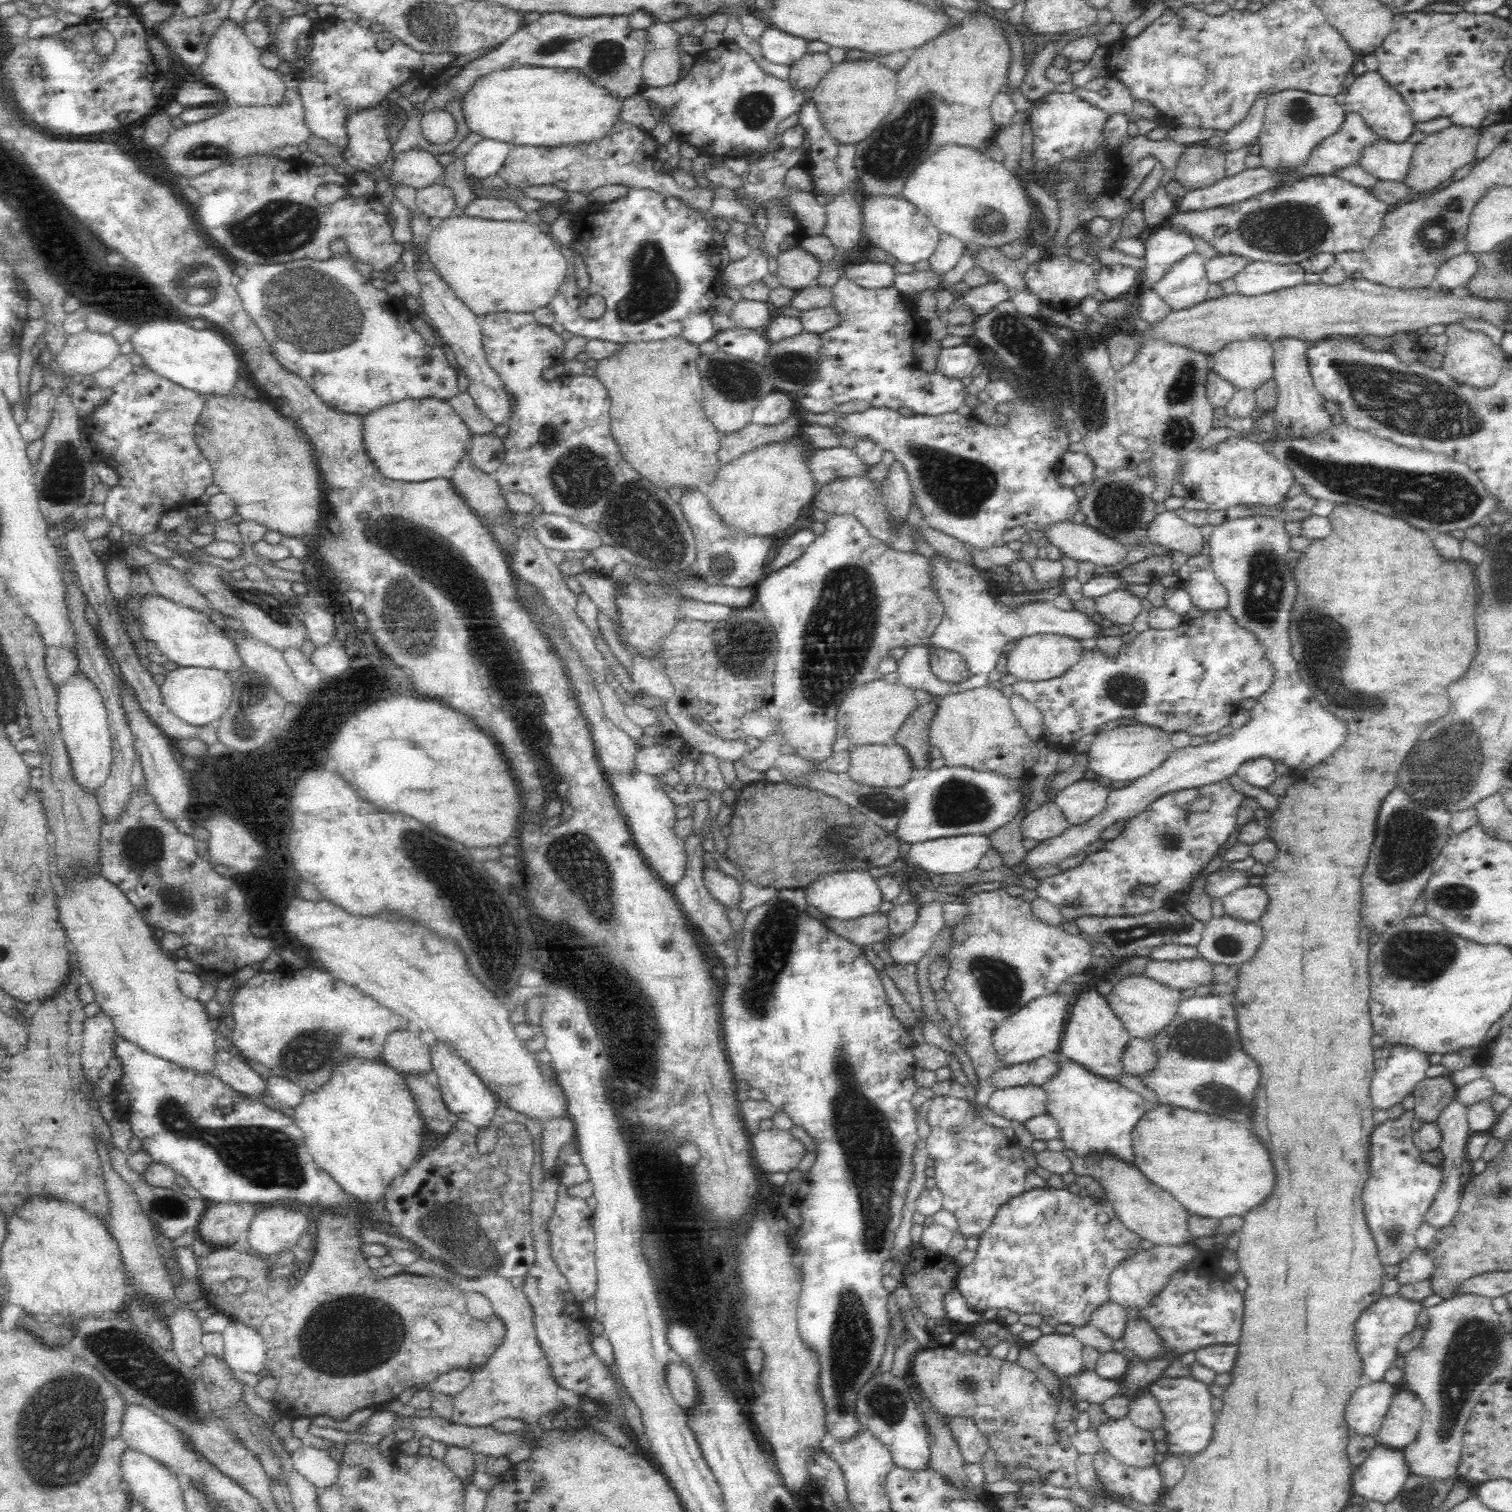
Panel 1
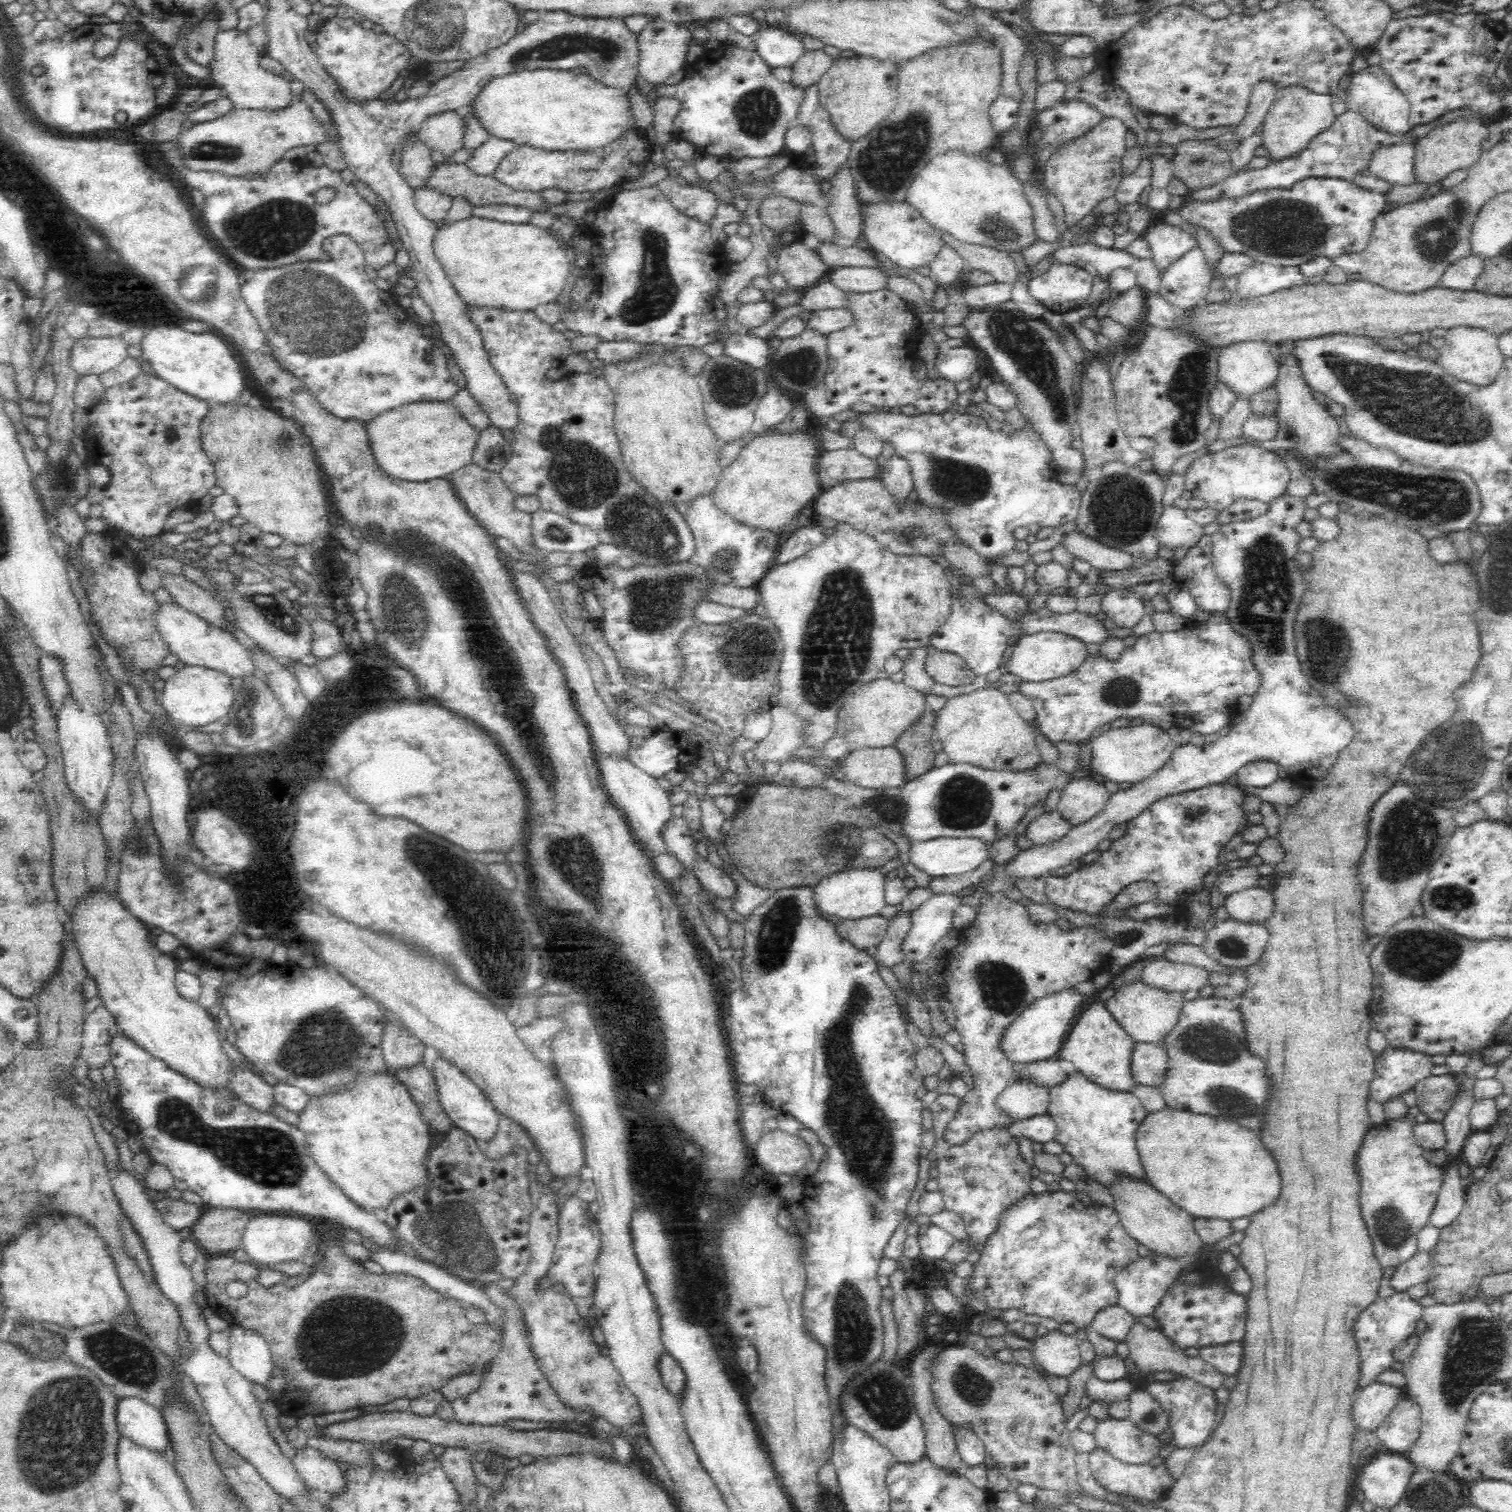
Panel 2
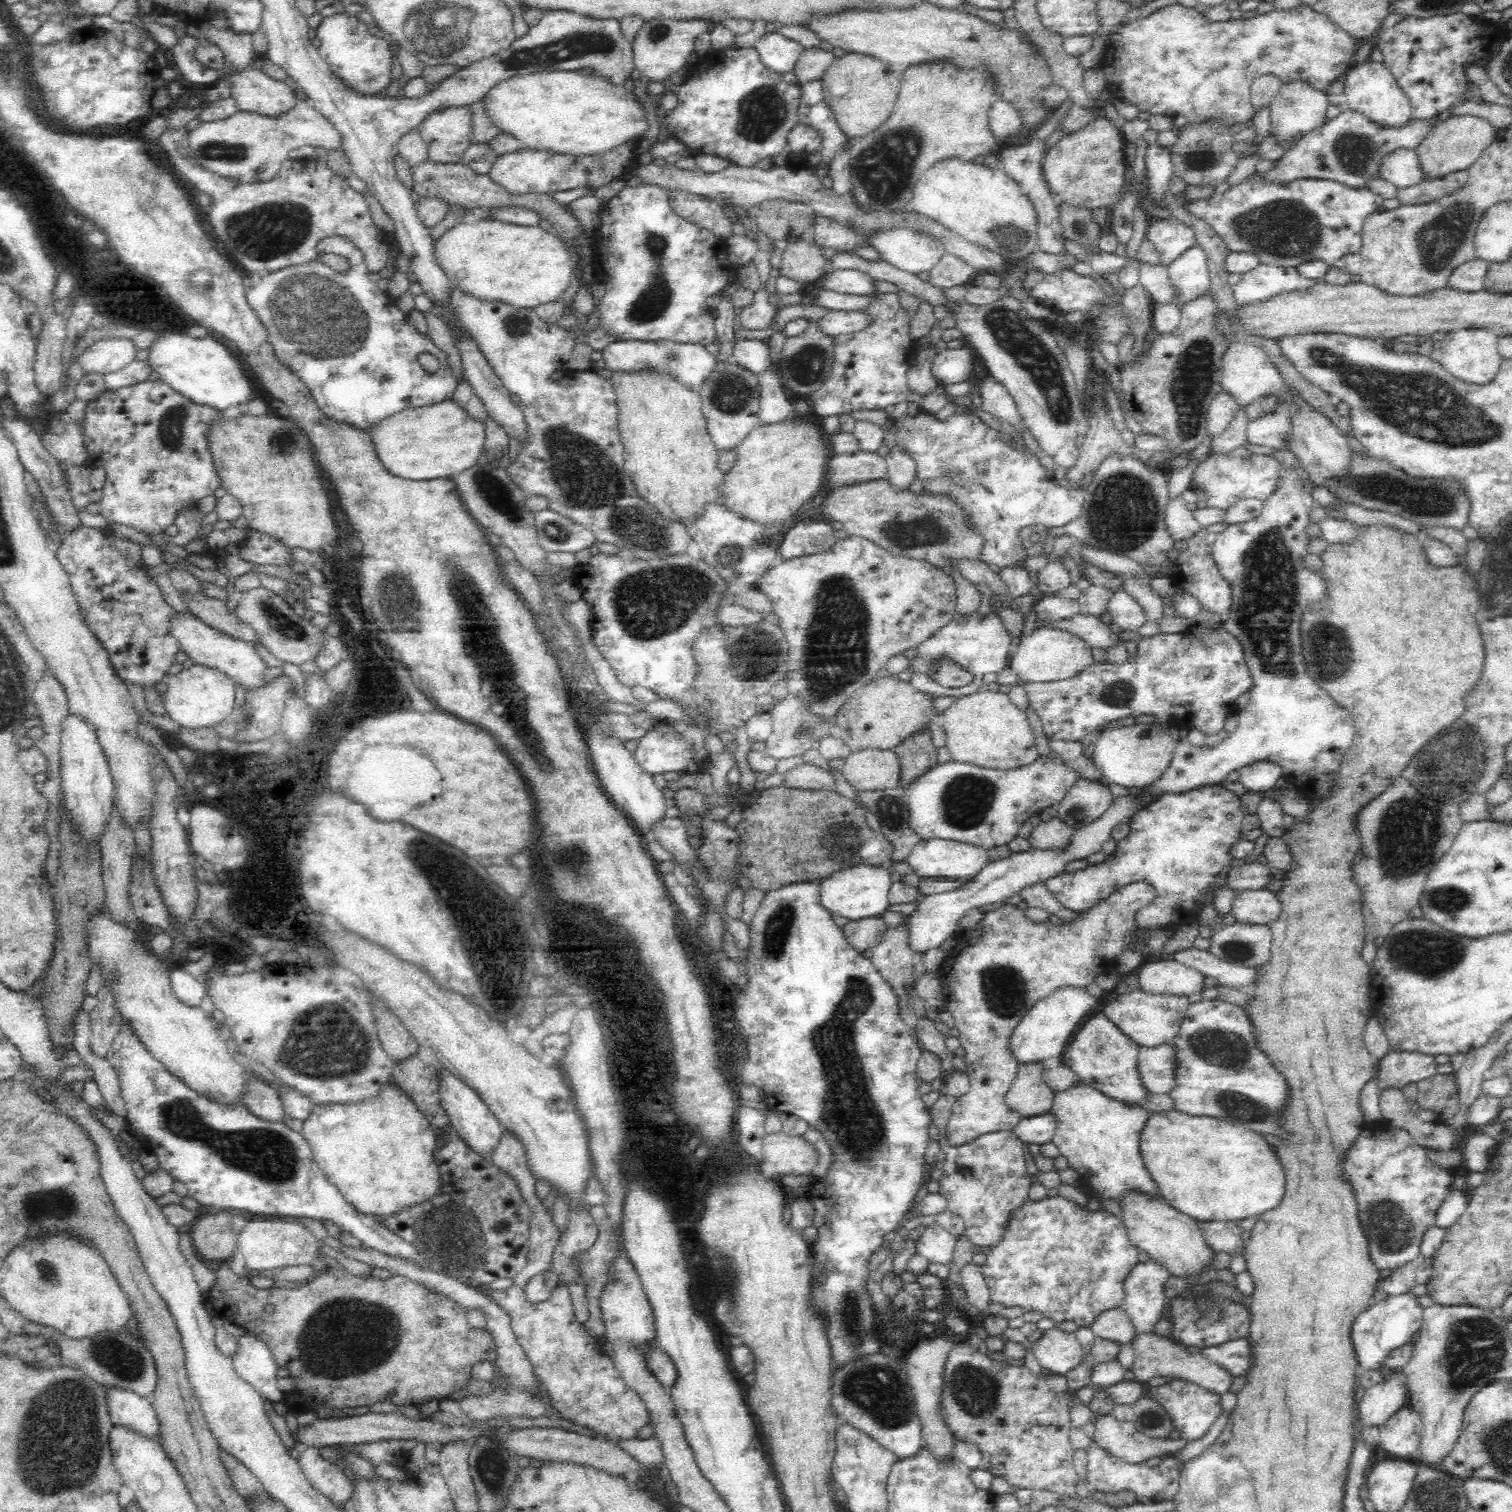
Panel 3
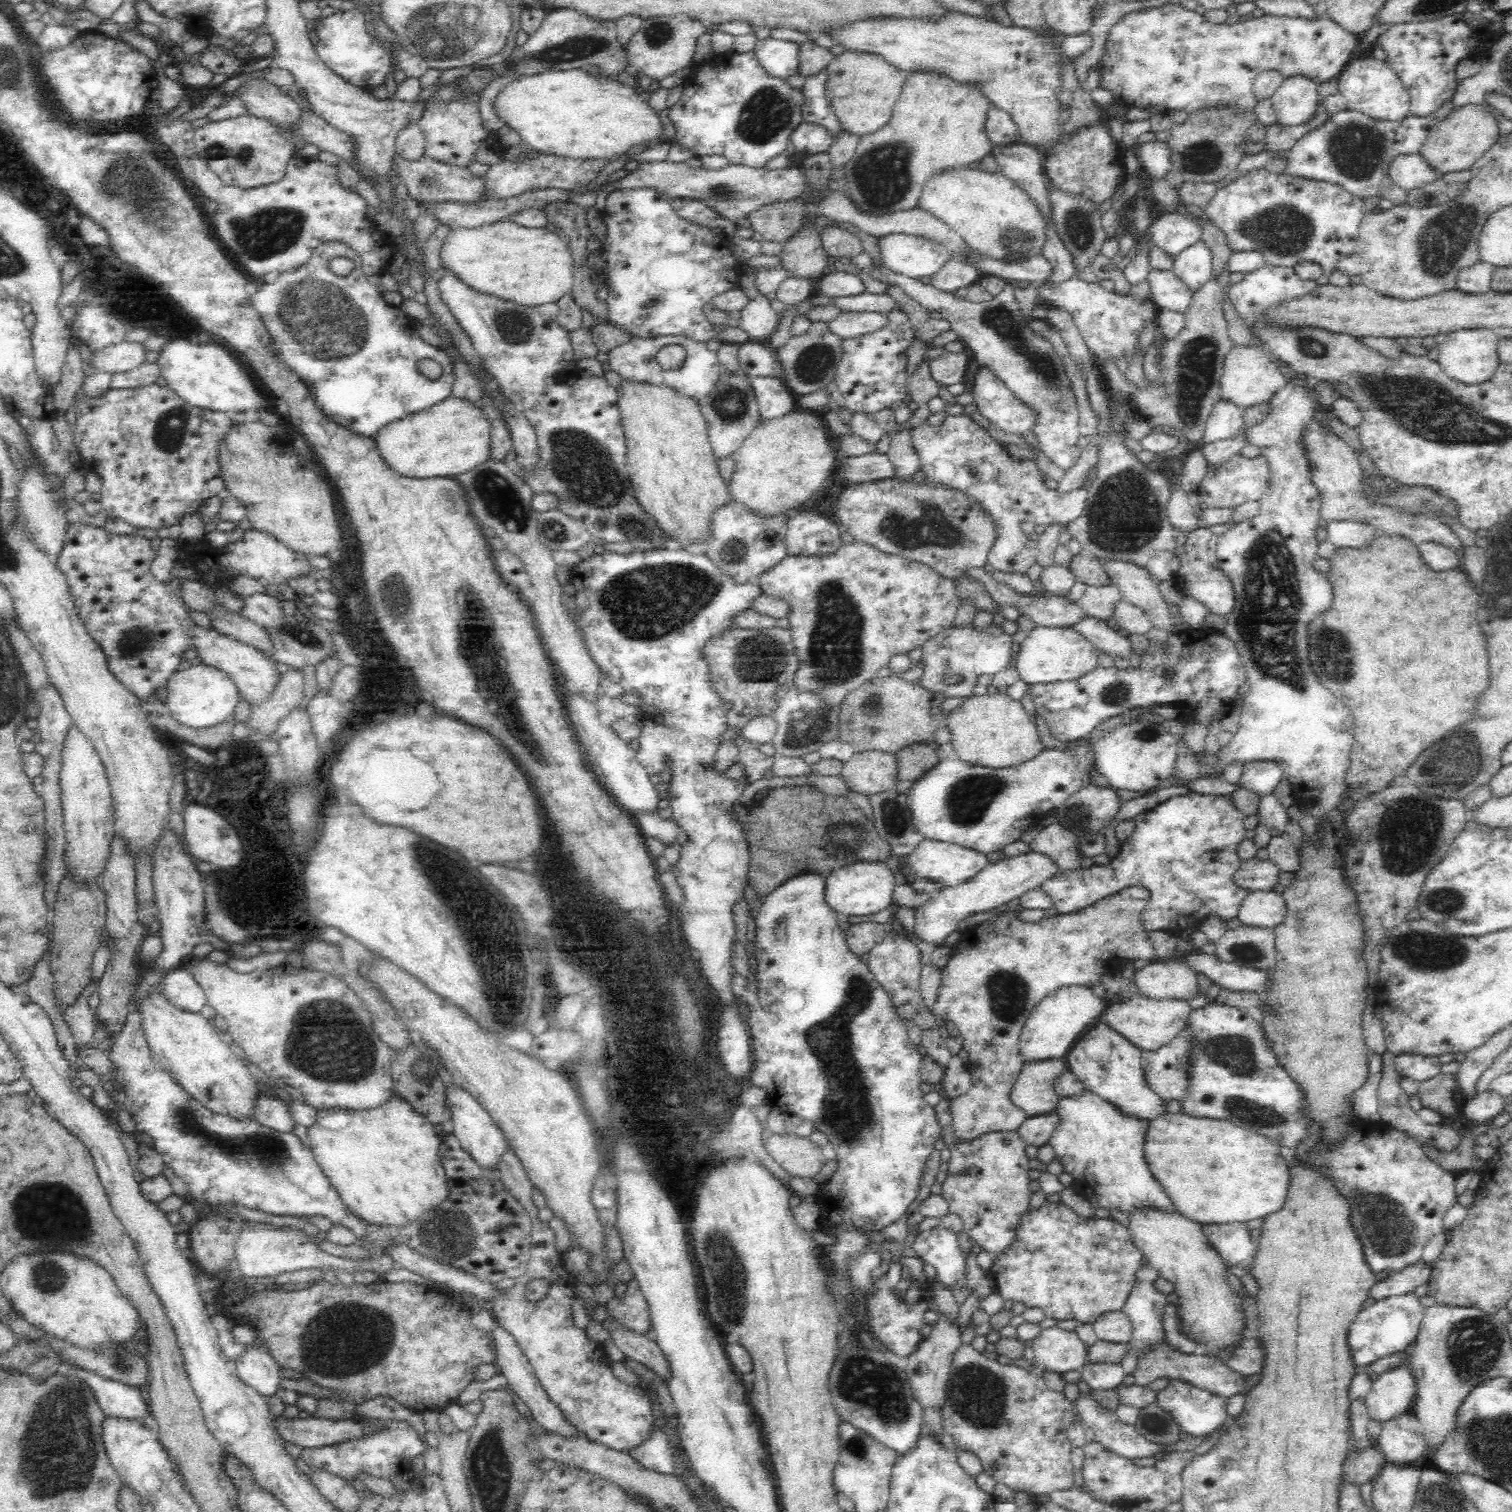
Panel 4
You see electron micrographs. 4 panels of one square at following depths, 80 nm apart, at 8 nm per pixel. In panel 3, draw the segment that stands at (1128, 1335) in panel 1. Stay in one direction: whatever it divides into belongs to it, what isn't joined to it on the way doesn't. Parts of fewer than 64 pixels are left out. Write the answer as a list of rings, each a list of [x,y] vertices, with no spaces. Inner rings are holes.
[[[1135,1331],[1131,1341],[1134,1358],[1131,1371],[1134,1380],[1145,1383],[1157,1376],[1167,1376],[1174,1379],[1182,1379],[1195,1382],[1202,1388],[1218,1394],[1230,1391],[1234,1376],[1228,1374],[1219,1364],[1210,1362],[1201,1352],[1191,1353],[1187,1347],[1175,1343],[1170,1337],[1162,1336],[1155,1331]]]

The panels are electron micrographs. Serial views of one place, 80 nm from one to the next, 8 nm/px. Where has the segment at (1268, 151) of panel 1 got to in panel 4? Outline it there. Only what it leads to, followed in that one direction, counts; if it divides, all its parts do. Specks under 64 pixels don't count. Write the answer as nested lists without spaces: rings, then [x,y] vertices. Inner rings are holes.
[[[1304,76],[1286,78],[1272,94],[1272,109],[1278,126],[1306,126],[1320,109],[1318,84]]]

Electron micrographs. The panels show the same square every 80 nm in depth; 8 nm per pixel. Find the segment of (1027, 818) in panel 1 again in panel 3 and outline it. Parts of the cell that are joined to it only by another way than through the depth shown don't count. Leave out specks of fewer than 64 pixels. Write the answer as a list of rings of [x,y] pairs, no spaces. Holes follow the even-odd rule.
[[[1054,816],[1050,820],[1041,820],[1036,823],[1032,827],[1031,834],[1027,837],[1034,848],[1063,847],[1074,831],[1074,828],[1067,822],[1062,821],[1058,816]]]

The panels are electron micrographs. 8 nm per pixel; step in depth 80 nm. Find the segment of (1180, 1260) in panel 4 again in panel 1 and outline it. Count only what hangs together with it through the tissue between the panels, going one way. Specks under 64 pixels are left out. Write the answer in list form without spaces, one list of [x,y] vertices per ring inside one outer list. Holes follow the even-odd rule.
[[[1092,1151],[1085,1155],[1077,1155],[1072,1160],[1071,1171],[1076,1176],[1090,1176],[1096,1182],[1100,1182],[1102,1190],[1106,1192],[1106,1198],[1112,1203],[1114,1213],[1124,1226],[1140,1234],[1140,1238],[1160,1245],[1183,1245],[1193,1242],[1194,1238],[1187,1227],[1189,1213],[1181,1206],[1181,1202],[1146,1178],[1134,1162],[1126,1161],[1112,1151]]]

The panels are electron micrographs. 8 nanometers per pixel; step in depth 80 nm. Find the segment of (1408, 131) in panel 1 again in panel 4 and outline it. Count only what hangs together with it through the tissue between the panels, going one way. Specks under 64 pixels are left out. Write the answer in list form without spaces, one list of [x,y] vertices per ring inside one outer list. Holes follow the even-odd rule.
[[[1368,54],[1352,59],[1338,76],[1337,84],[1340,94],[1346,99],[1348,110],[1362,112],[1376,121],[1402,122],[1411,117],[1409,94],[1385,61],[1376,60]]]

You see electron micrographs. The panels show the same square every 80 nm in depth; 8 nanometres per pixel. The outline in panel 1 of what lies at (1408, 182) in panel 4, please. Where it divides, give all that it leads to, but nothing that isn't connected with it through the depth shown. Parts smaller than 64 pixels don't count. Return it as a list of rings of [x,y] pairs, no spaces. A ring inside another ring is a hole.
[[[1378,139],[1363,146],[1357,164],[1380,180],[1400,182],[1408,172],[1414,145]]]

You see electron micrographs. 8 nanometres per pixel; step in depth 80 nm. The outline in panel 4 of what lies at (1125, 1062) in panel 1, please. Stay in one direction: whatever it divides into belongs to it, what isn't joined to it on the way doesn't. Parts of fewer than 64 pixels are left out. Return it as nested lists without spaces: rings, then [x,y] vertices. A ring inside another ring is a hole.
[[[1185,1028],[1170,1043],[1156,1050],[1141,1050],[1146,1084],[1164,1100],[1179,1100],[1188,1072],[1189,1034]]]

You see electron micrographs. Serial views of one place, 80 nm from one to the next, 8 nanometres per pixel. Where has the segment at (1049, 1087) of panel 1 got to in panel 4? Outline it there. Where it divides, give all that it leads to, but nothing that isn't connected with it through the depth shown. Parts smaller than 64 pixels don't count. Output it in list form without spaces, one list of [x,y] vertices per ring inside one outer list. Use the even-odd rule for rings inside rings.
[[[1088,1088],[1077,1095],[1059,1097],[1054,1111],[1060,1122],[1048,1143],[1054,1147],[1056,1159],[1062,1163],[1064,1171],[1072,1173],[1076,1192],[1092,1206],[1118,1209],[1125,1213],[1142,1206],[1176,1211],[1144,1158],[1143,1144],[1148,1119],[1120,1110],[1120,1107]]]

